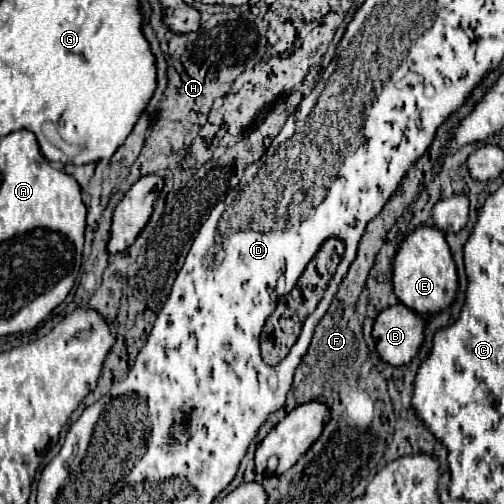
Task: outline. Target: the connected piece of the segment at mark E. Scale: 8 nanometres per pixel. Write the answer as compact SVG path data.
M421 226L409 232L393 256L393 292L401 304L417 314L439 312L447 308L457 290L457 270L445 236L435 226Z

